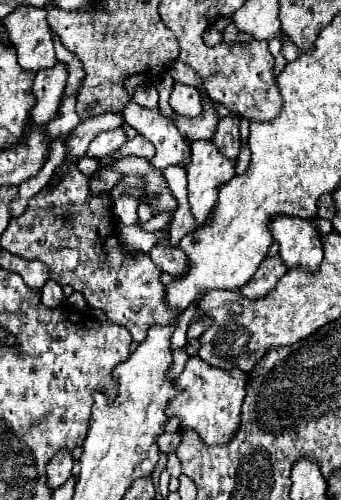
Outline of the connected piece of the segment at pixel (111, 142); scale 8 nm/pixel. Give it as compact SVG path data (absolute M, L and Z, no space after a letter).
M123 128L109 130L109 132L95 136L95 140L89 144L87 154L95 156L95 158L105 158L105 156L117 152L125 142L127 142L127 134L125 134Z

